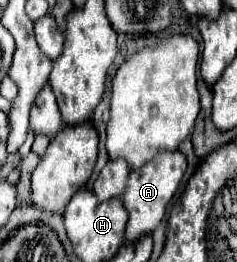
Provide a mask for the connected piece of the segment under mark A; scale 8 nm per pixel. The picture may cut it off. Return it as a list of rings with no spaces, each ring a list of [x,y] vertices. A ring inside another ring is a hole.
[[[162,151],[144,167],[140,167],[138,171],[132,171],[128,179],[126,195],[122,199],[130,213],[130,219],[126,225],[126,243],[140,239],[140,235],[152,235],[156,231],[156,227],[164,219],[168,203],[172,201],[172,197],[180,187],[184,173],[186,173],[186,157],[180,151]]]

